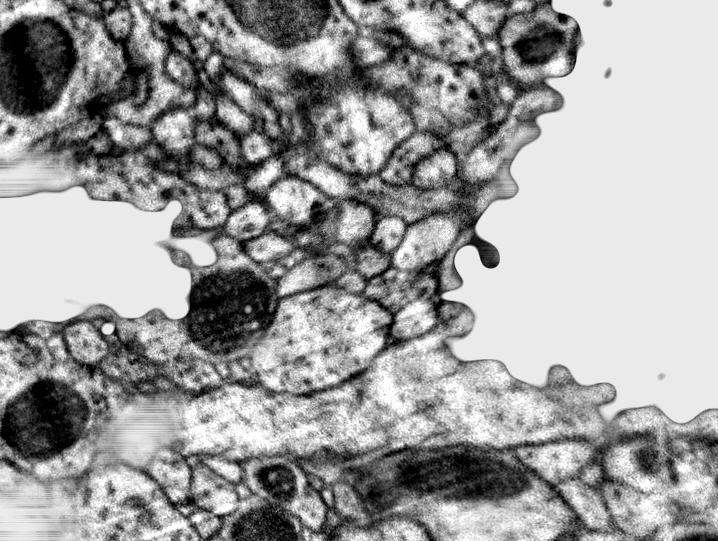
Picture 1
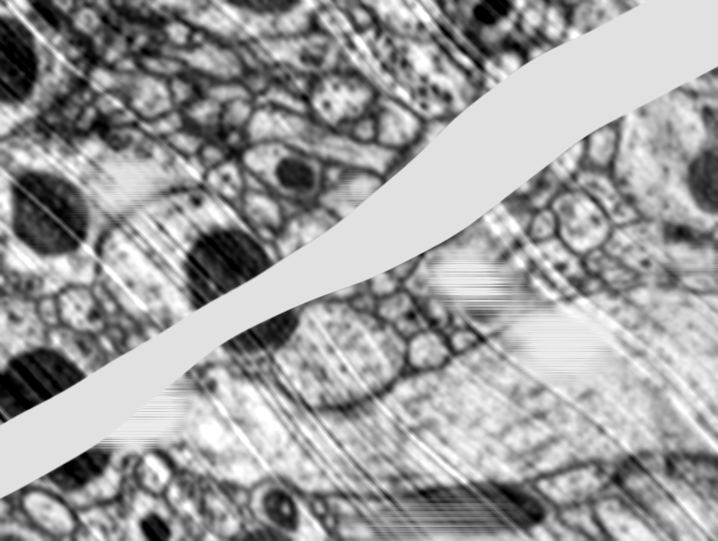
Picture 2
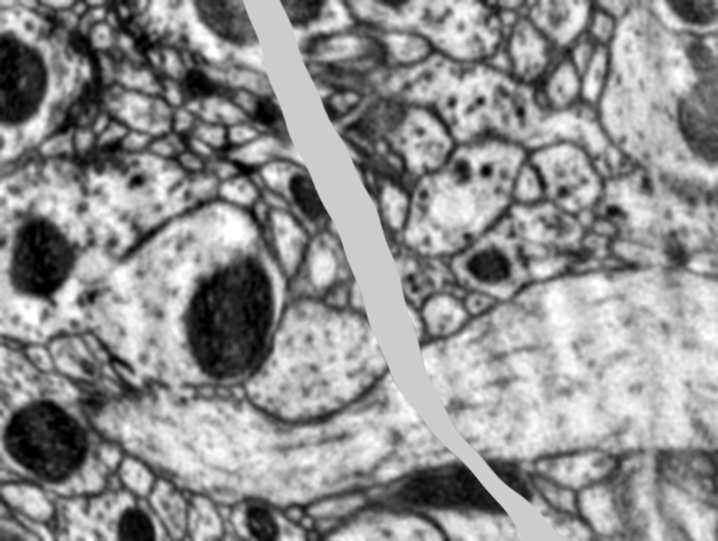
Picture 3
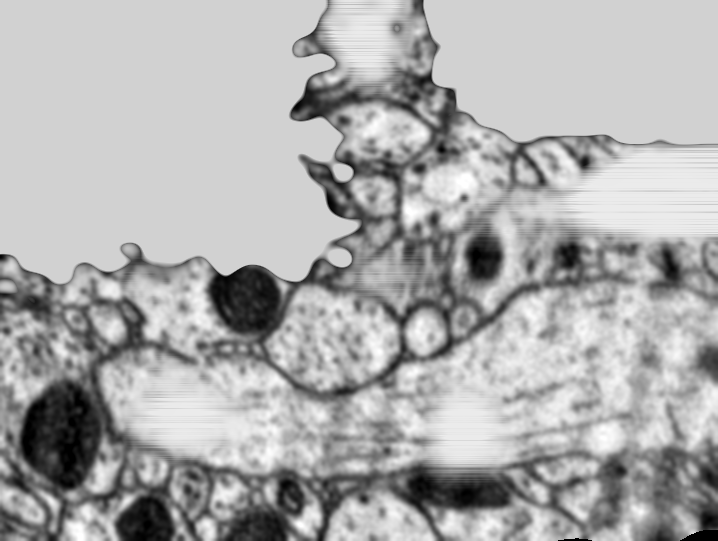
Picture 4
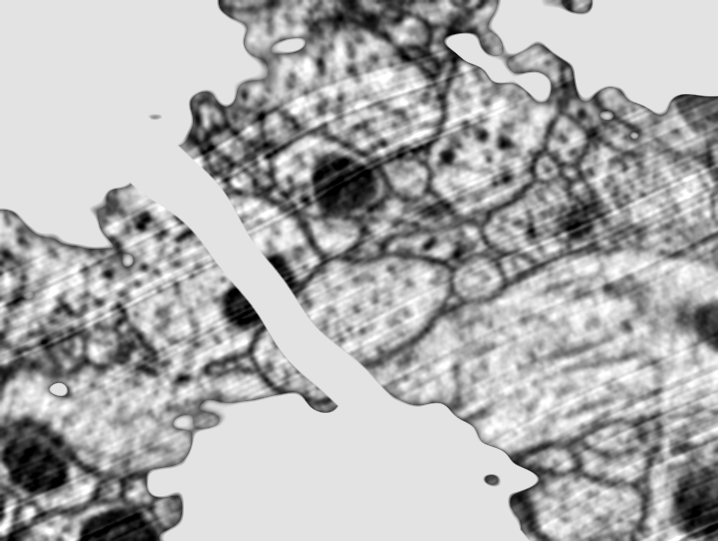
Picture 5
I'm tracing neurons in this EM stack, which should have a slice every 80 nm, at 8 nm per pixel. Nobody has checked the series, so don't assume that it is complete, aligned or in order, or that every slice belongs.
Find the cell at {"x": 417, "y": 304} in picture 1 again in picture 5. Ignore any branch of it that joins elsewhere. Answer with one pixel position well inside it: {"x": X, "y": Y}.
{"x": 477, "y": 277}

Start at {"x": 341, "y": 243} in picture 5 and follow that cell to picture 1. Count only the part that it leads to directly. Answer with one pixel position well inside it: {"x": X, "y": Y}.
{"x": 265, "y": 247}

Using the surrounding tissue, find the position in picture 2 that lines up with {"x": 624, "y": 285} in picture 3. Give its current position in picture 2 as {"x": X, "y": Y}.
{"x": 617, "y": 304}

